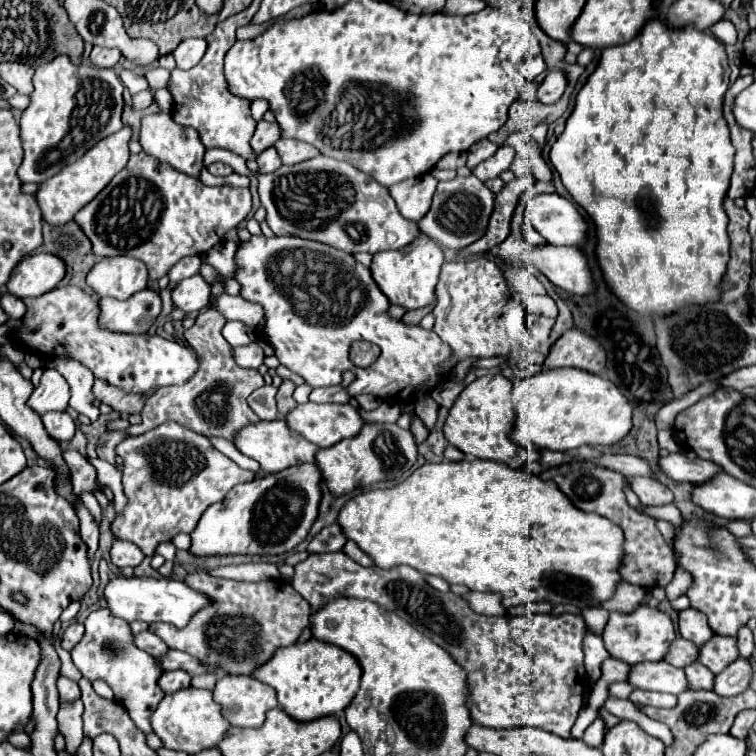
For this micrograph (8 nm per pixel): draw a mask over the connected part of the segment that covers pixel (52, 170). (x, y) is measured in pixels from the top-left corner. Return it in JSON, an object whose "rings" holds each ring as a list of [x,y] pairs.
{"rings":[[[55,56],[53,60],[41,64],[33,76],[33,94],[29,106],[21,114],[21,142],[23,142],[23,164],[17,170],[21,182],[41,184],[47,178],[55,176],[63,166],[79,160],[93,144],[111,136],[113,132],[123,128],[121,112],[123,112],[123,82],[111,68],[97,68],[87,64],[73,64],[67,56]]]}

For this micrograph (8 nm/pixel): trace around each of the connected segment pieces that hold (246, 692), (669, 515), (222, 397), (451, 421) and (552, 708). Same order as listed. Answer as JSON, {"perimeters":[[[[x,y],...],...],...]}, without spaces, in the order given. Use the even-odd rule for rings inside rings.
{"perimeters":[[[[221,676],[213,698],[223,706],[227,720],[241,728],[263,726],[267,712],[277,706],[277,692],[251,676]]],[[[675,504],[661,506],[661,508],[649,508],[647,512],[653,512],[653,516],[657,516],[657,518],[661,518],[661,520],[669,520],[677,530],[683,528],[683,518],[681,518],[681,512],[677,510]]],[[[217,280],[211,288],[211,302],[207,306],[207,310],[203,314],[197,316],[197,322],[185,330],[185,338],[187,342],[199,352],[201,356],[201,368],[199,374],[195,374],[187,384],[183,386],[163,386],[159,388],[143,406],[141,410],[141,418],[143,422],[139,426],[127,428],[127,436],[131,434],[143,434],[149,428],[157,428],[159,424],[173,420],[197,434],[203,434],[207,438],[225,438],[229,442],[235,440],[235,434],[249,426],[249,424],[257,424],[259,416],[247,406],[247,396],[261,388],[263,376],[257,370],[249,370],[249,368],[241,368],[235,362],[233,356],[233,346],[223,338],[221,330],[225,326],[225,318],[223,314],[213,306],[213,300],[223,294],[223,280]]],[[[497,374],[497,376],[481,376],[459,394],[449,416],[445,420],[443,432],[449,444],[457,446],[461,452],[483,458],[483,460],[497,460],[505,462],[511,468],[523,468],[525,462],[539,460],[541,450],[531,450],[515,444],[511,440],[511,428],[515,424],[515,410],[511,404],[511,382]]],[[[331,524],[311,540],[311,556],[295,566],[291,584],[309,602],[313,612],[341,596],[371,600],[413,624],[429,640],[449,650],[453,658],[471,672],[469,710],[473,722],[499,730],[535,726],[561,738],[571,738],[571,728],[575,726],[587,686],[587,672],[583,666],[587,624],[581,616],[483,616],[473,612],[461,596],[455,596],[453,592],[443,594],[431,588],[425,582],[425,576],[415,568],[395,566],[383,570],[359,566],[343,554],[341,548],[345,542],[347,536],[341,526]]]]}

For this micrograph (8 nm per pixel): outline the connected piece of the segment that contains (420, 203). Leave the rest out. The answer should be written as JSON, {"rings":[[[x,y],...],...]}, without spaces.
{"rings":[[[427,174],[391,186],[389,194],[405,218],[419,220],[431,208],[431,196],[435,192],[435,186],[437,186],[437,178],[433,174]]]}

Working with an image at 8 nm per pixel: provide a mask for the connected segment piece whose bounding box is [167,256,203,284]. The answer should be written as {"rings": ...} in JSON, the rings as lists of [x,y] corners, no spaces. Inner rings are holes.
{"rings":[[[185,256],[183,260],[179,260],[177,264],[173,264],[171,266],[171,270],[169,270],[169,280],[171,282],[181,282],[181,280],[185,280],[185,278],[189,278],[189,276],[193,276],[193,274],[197,274],[199,272],[199,268],[201,268],[201,256]]]}

